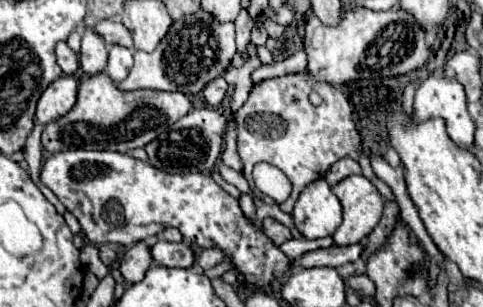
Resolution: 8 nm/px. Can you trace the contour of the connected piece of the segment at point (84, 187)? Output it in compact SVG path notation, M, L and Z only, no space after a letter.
M70 149L52 153L46 157L40 169L40 181L58 197L58 201L78 219L82 233L92 243L118 243L118 245L134 245L150 235L160 233L164 227L180 229L182 237L198 247L220 247L228 257L232 257L238 271L246 277L246 285L250 287L268 287L276 273L290 273L290 259L264 235L262 229L254 227L248 221L238 205L238 201L228 195L216 181L206 173L184 173L170 175L152 165L112 151L86 151L86 149Z

